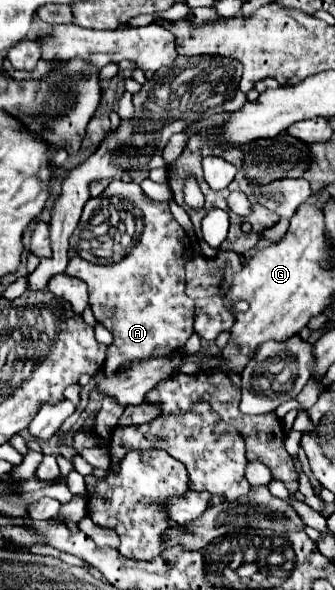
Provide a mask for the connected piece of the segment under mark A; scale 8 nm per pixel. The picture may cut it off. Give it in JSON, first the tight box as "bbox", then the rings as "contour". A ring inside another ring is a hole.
{"bbox":[65,179,195,375],"contour":[[[113,179],[99,197],[87,201],[79,227],[69,241],[69,265],[65,273],[79,277],[87,283],[93,313],[113,335],[113,343],[107,347],[107,359],[103,369],[105,375],[117,375],[119,367],[127,361],[143,361],[153,355],[165,355],[165,351],[169,353],[171,349],[183,347],[185,341],[191,337],[195,303],[185,293],[185,263],[189,255],[191,241],[183,227],[173,219],[169,205],[147,199],[137,183],[123,183],[119,179]],[[125,213],[133,213],[143,223],[141,235],[133,247],[125,247],[121,243],[123,231],[119,231],[119,237],[111,237],[111,227],[115,227],[115,219],[117,223],[121,219],[125,221]]]}

